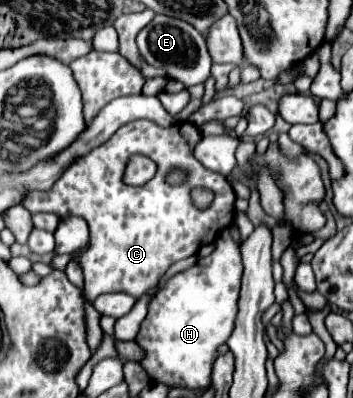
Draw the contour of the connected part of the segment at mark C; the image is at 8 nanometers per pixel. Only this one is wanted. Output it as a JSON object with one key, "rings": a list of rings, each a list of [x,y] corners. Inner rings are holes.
{"rings":[[[138,119],[120,127],[106,143],[74,159],[54,187],[46,191],[28,191],[24,195],[20,205],[30,213],[56,213],[59,218],[76,215],[88,221],[90,240],[87,250],[72,260],[80,264],[84,273],[84,291],[90,301],[102,293],[114,291],[128,295],[146,293],[158,285],[170,265],[196,255],[206,239],[208,245],[214,243],[218,235],[232,225],[236,193],[226,177],[208,171],[198,163],[194,157],[198,139],[202,139],[202,135],[190,121],[158,127],[158,123]],[[132,155],[146,155],[158,165],[156,175],[140,187],[122,181]],[[174,165],[188,169],[190,175],[184,185],[168,185],[164,181]],[[80,167],[90,167],[90,175]],[[196,187],[214,193],[214,199],[206,209],[198,209],[192,201],[192,189]]]}

